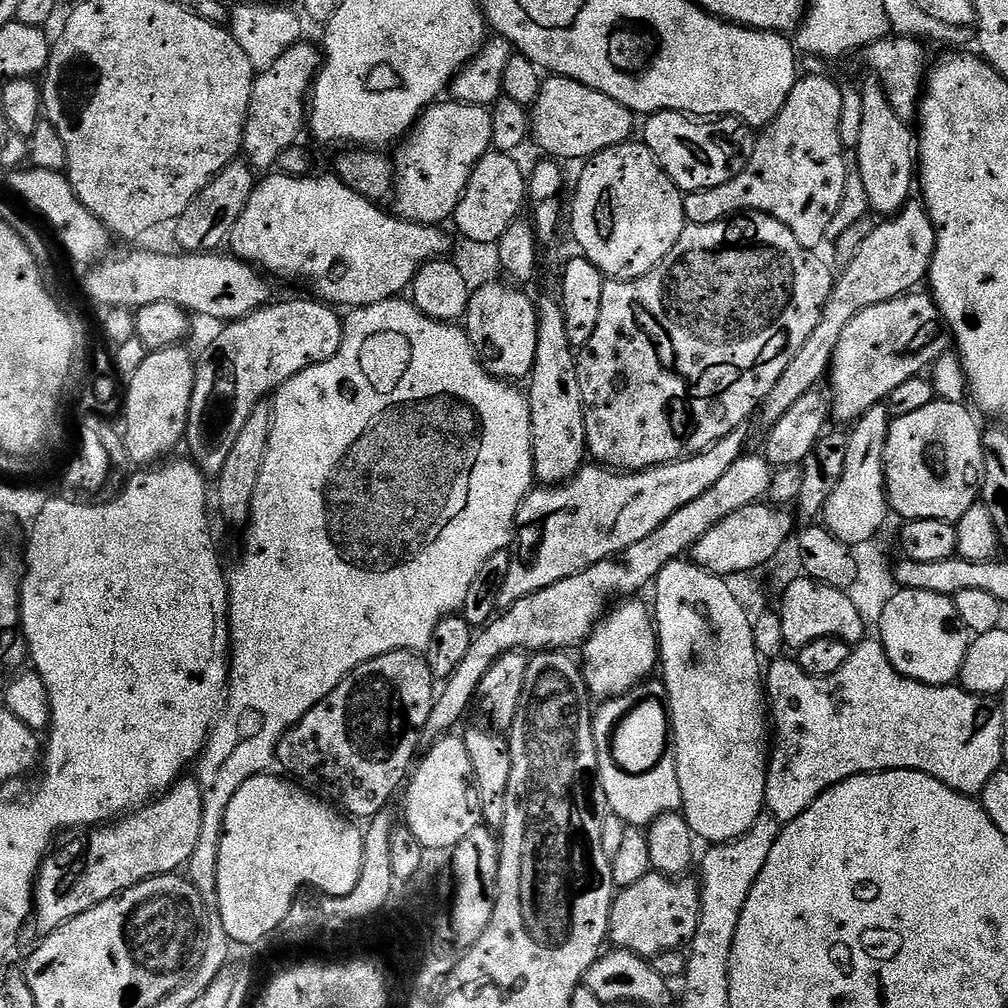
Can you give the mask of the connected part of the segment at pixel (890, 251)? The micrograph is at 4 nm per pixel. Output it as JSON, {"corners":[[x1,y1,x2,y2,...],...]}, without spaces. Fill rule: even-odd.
{"corners":[[912,198,895,216,880,223,884,224,878,225,873,232,869,231,852,259,843,265,844,273,835,277,822,318,818,318,818,326,814,326,814,334,806,338,802,350,798,350,790,366,786,366,786,374,774,382,774,390,770,390,768,397,762,401,758,417,765,429,772,428,778,418,782,418,782,414,786,414,786,410,802,398,802,394,813,391,819,385,816,383,829,375,838,338,842,338,842,330,846,330,846,322,850,322,850,318,870,306,897,300,925,283,936,245,936,230,928,217,927,208,919,199]]}

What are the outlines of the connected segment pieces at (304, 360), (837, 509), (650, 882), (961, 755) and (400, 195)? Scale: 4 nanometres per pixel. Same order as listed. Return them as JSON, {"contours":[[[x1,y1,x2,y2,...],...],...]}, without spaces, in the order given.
{"contours":[[[311,299,288,300,285,304,272,302,256,312,251,312,249,316,225,323,221,327,224,329,209,342,208,349,198,356,194,398,190,398,186,449,188,448,187,455,192,463,200,467,201,474,206,478,215,478,222,474,226,457,229,456,230,450,234,450,234,442,242,431,246,418,254,414,254,406,271,397,287,380,294,378,302,370,318,366,338,354,344,333,341,313,319,299]],[[887,403,875,404,855,421,853,428,856,429,848,436,846,470,842,470,842,478,834,494,830,494,822,513,823,527,829,528,846,545,876,540,880,527,890,517,888,489,884,486,884,447,889,423]],[[651,871,646,878,642,878,642,882,634,882,634,886,619,889,615,893,608,915,608,940,614,942,616,948,624,948,627,952,645,958,663,952,674,952,691,945,700,921,700,889,695,879,688,879,673,878]],[[865,638,852,648,850,658,838,674,830,674,826,678,814,678,806,674,797,666,795,659,777,658,766,668,766,704,770,709,770,720,774,725,774,743,770,748,768,758,768,777,766,778,766,794,764,802,767,811,773,820,787,822,798,818,827,788,833,788,838,782,842,782,851,776,866,774,867,772,889,772,905,768,922,774,930,774,938,778,946,786,950,786,955,792,961,792,963,796,975,797,990,782,990,778,996,772,1001,771,1004,760,1004,716,1000,713,997,701,991,696,976,696,959,686,945,686,935,688,929,684,923,684,917,680,907,680,890,662,884,645,876,638]],[[444,103,424,109,412,131,395,149,394,212,411,224,440,226,445,223,443,220,451,221,474,166,492,148,492,113,487,107]]]}

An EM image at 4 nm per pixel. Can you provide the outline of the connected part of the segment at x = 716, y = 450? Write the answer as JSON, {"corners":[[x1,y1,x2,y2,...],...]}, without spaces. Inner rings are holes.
{"corners":[[744,426,738,427,717,444,711,444,705,452,676,464,663,464,657,468,647,468,645,472,629,473,603,466,585,466,566,484,533,487,516,515,516,552,511,553,510,574,506,574,506,582,502,582,500,608,514,606,514,602,538,590,546,590,546,586,554,586,554,582,562,582,562,578,570,578,598,562,609,560,611,556,617,556,630,546,642,542,642,538,654,534,654,530,658,530,658,526,662,526,670,514,682,510,682,506,706,494,706,490,710,490,710,486,714,486,714,482,718,482,718,478,722,478,722,474,726,474,726,470,730,470,730,466,734,466,734,462,745,455,748,430]]}

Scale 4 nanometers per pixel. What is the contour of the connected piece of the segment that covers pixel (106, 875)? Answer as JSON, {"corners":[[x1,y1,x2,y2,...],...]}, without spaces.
{"corners":[[181,778,177,780,165,795,153,800,150,804,144,805,143,808,137,808,136,811,130,812,128,815,120,817,119,820,113,820,103,826,96,826,91,830,81,831,79,834,73,835,76,837,73,840,66,841,61,848,56,846,49,851,44,858,43,864,40,865,40,874,36,877,34,889,34,924,36,920,36,928,40,931,40,934,53,932,58,926,70,922,70,918,78,918,78,914,86,914,86,910,90,910,94,906,98,906,126,890,130,890,130,886,138,886,138,882,148,880,151,876,171,876,179,873,187,865,190,854,194,854,194,846,198,846,198,834,202,834,202,790,195,779,188,779]]}

